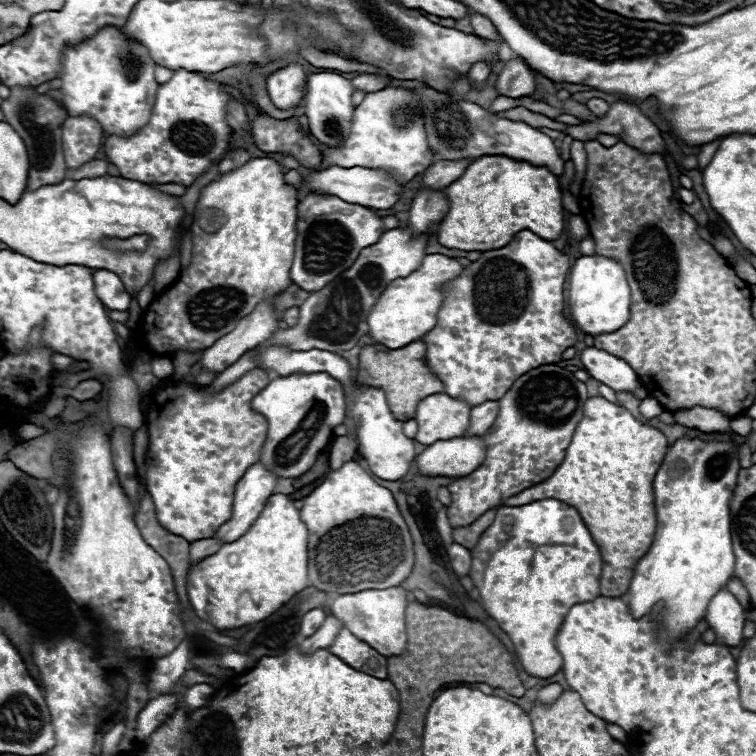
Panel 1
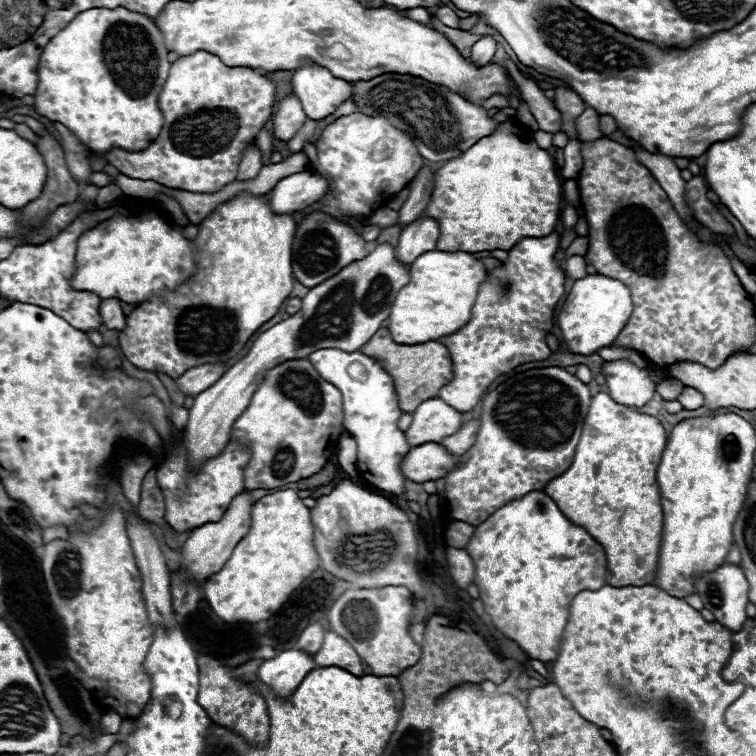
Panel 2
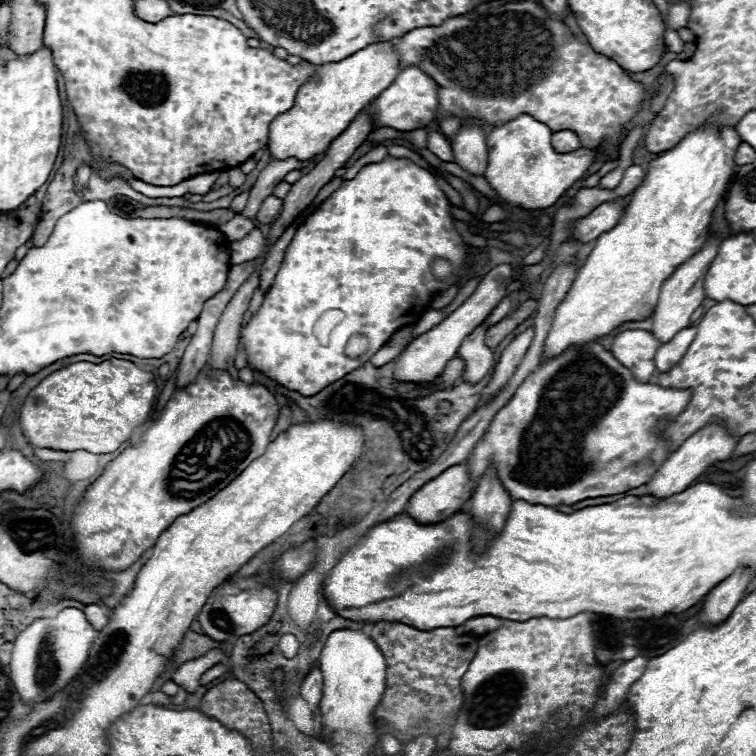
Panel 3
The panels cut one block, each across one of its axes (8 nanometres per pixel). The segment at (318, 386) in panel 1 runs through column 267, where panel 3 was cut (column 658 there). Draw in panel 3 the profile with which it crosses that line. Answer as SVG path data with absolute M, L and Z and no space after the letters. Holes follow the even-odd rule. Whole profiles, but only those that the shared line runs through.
M594 342L594 344L588 344L588 346L582 346L582 348L572 348L572 350L566 350L564 354L560 354L558 358L552 358L548 362L544 362L536 372L532 372L520 386L518 390L514 392L514 396L508 400L508 404L504 408L500 408L492 420L492 424L488 426L488 430L484 432L484 436L480 438L480 442L474 446L472 454L466 458L464 466L468 468L470 472L470 478L474 484L480 482L480 478L484 476L484 472L488 468L494 468L502 486L510 492L512 500L526 500L530 504L544 504L544 506L560 506L560 504L566 504L566 506L572 506L576 502L582 502L586 498L600 498L600 496L614 496L614 494L622 494L626 490L632 490L632 488L638 488L642 484L646 484L650 478L652 478L652 472L656 472L656 468L660 468L660 464L668 458L668 450L666 450L666 442L660 440L656 434L654 434L654 428L656 424L660 422L660 416L676 416L676 412L680 412L680 408L684 408L684 404L688 404L688 396L690 392L684 392L684 390L672 390L672 388L660 388L656 384L642 384L638 382L630 372L628 368L624 368L608 350L602 348L602 344Z

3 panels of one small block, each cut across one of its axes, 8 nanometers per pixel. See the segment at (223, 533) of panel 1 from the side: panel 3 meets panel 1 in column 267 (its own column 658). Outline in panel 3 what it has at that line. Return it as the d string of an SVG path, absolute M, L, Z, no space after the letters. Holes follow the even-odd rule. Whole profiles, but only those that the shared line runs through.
M720 424L704 426L700 432L690 436L676 452L672 452L668 456L668 460L660 466L660 470L648 480L648 484L646 484L650 488L648 494L662 500L662 498L684 492L684 488L690 488L694 484L694 480L698 476L702 476L714 462L728 460L730 454L734 452L736 444L738 444L738 440L734 436L728 436L728 432L724 432L724 428L720 428Z

